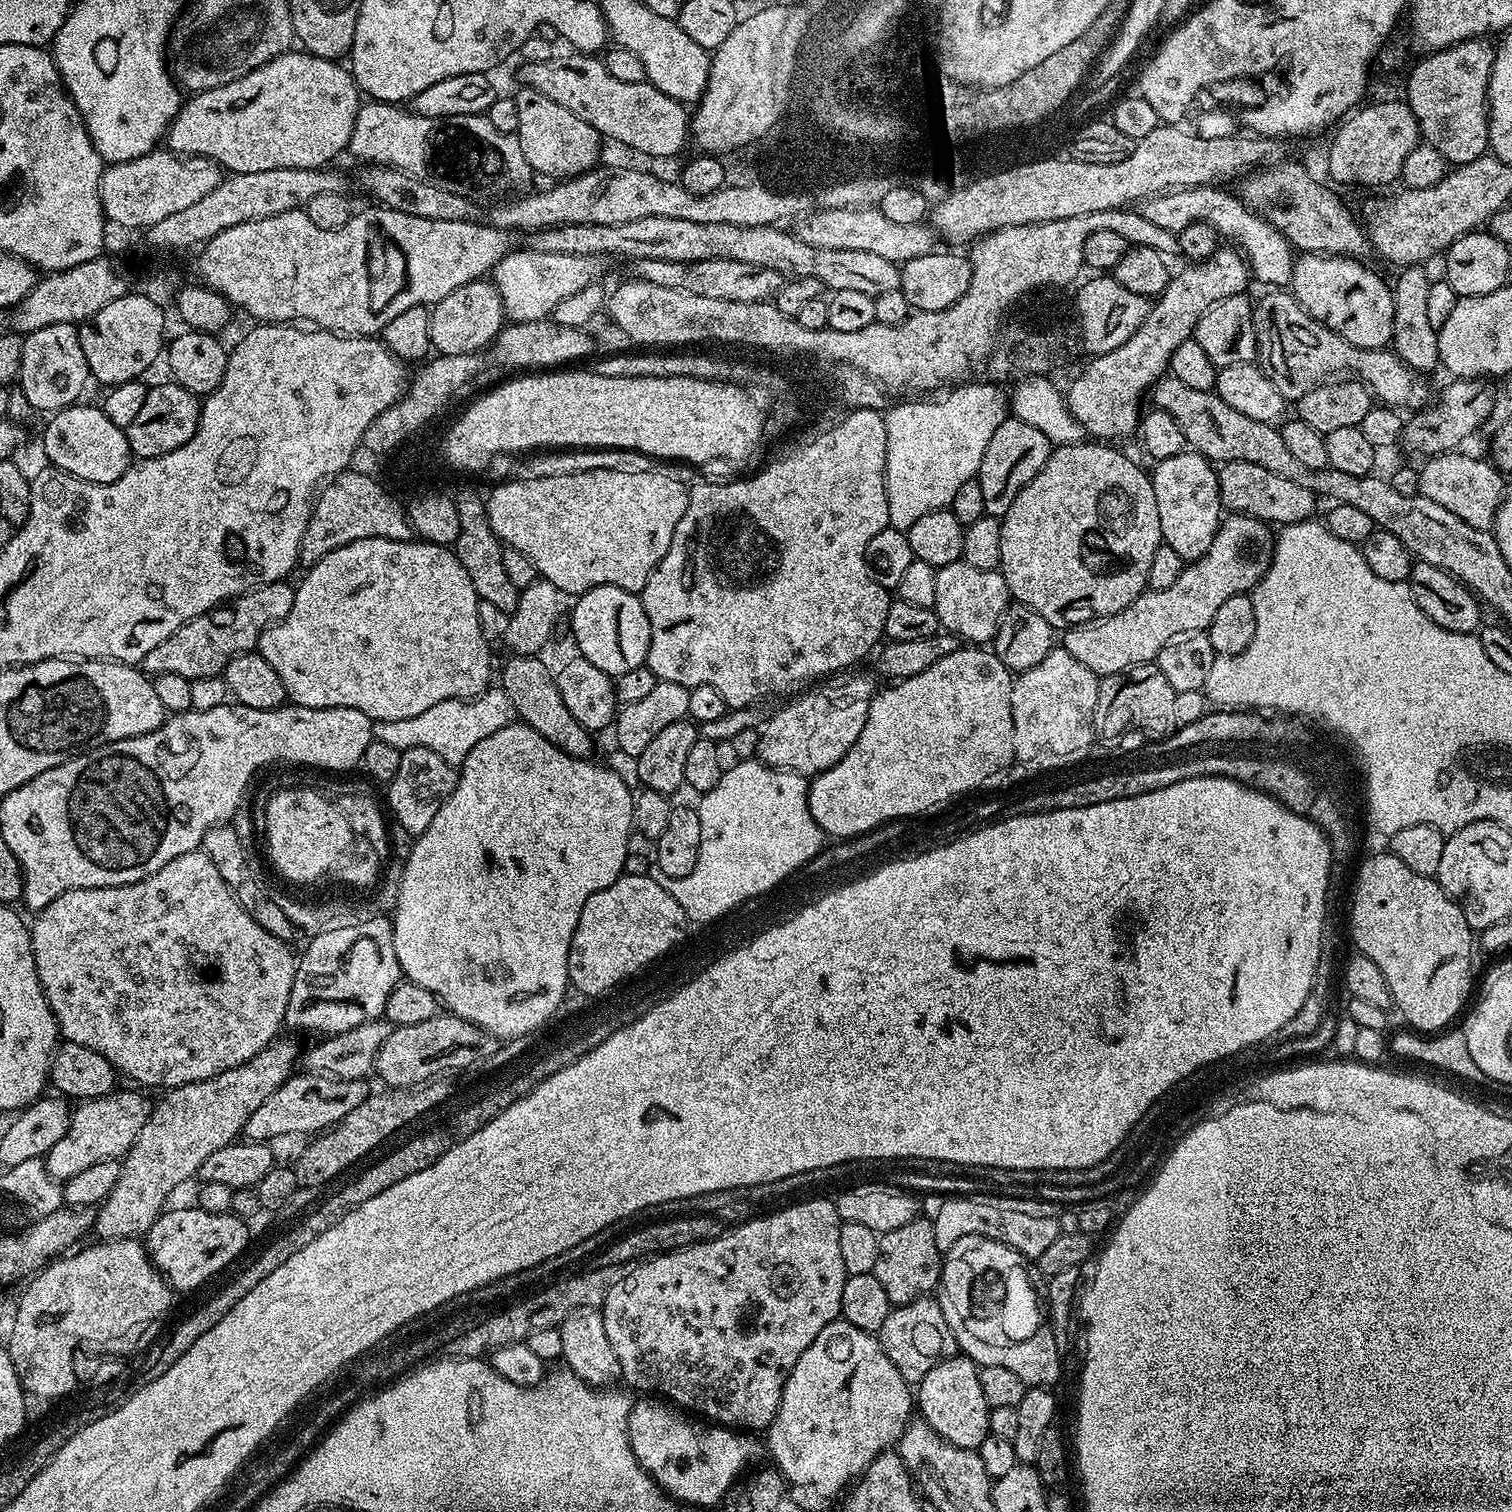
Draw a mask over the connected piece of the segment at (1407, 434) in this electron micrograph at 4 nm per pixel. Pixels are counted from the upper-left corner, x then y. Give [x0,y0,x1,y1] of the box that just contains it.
[1399,379,1496,458]

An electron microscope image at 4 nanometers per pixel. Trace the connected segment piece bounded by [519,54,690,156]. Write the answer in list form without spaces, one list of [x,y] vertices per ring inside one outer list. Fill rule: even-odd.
[[[555,54],[548,61],[521,63],[520,84],[546,94],[550,102],[566,106],[582,122],[590,122],[601,137],[617,140],[644,156],[676,156],[690,144],[690,112],[683,103],[647,82],[621,82],[606,70],[596,54]]]

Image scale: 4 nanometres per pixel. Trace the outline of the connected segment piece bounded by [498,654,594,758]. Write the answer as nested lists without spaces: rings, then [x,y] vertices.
[[[515,654],[507,657],[504,669],[499,669],[498,684],[504,689],[504,693],[514,702],[514,710],[517,717],[523,723],[529,724],[542,738],[546,738],[554,746],[564,749],[567,756],[579,756],[581,758],[591,757],[593,733],[576,721],[574,714],[566,710],[566,702],[562,702],[562,694],[556,685],[553,669],[548,669],[540,661],[539,655],[517,656]]]

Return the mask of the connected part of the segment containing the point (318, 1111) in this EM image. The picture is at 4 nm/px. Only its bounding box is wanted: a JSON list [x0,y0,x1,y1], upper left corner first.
[242,1072,370,1142]

